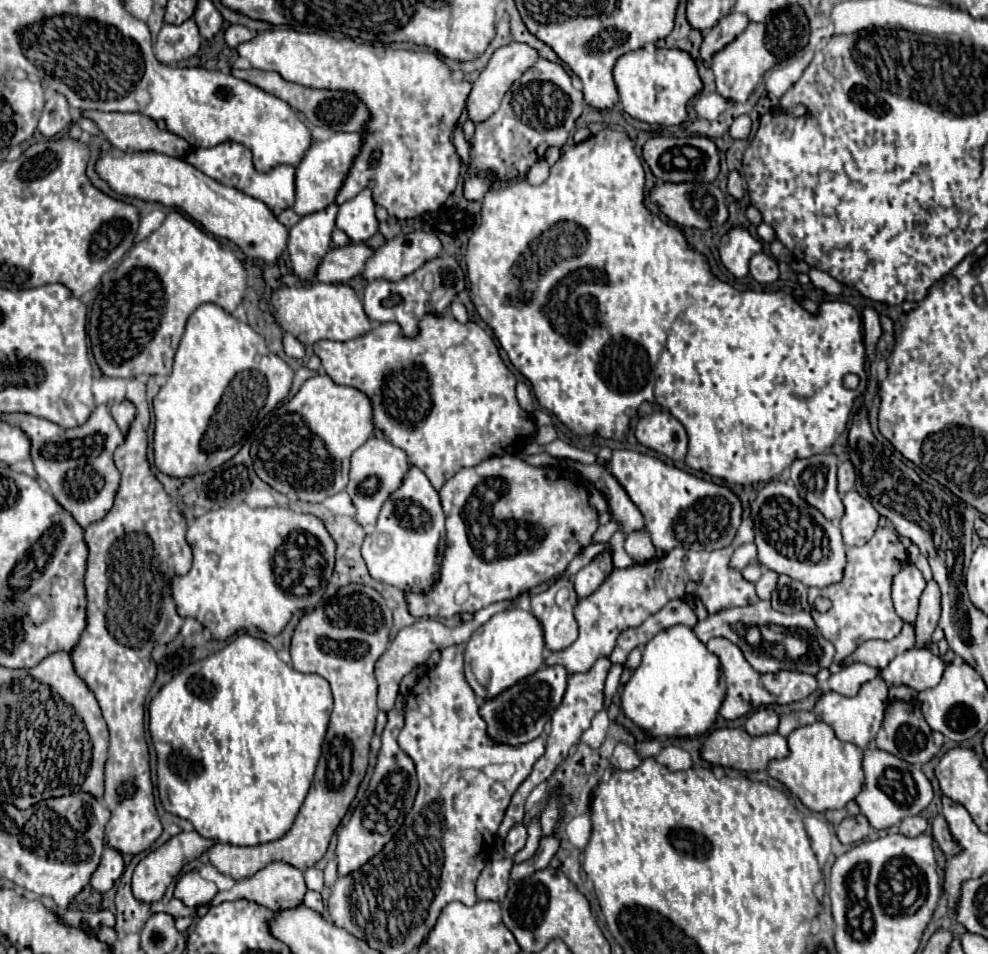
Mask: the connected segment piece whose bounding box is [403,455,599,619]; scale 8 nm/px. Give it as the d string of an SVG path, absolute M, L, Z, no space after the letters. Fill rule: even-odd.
M517 455L491 457L475 467L463 467L453 477L445 481L439 491L439 499L447 517L447 541L443 551L443 563L439 581L427 593L405 591L405 601L409 613L417 619L423 617L443 617L451 619L457 613L475 613L491 603L503 599L515 599L521 593L561 575L569 561L591 543L595 529L599 527L597 513L589 507L589 493L585 481L569 471L569 481L559 467L533 467L519 459ZM467 583L469 599L463 605L453 601L455 591Z

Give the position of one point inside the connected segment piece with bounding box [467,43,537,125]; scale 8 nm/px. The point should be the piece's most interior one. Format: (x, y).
(508, 63)

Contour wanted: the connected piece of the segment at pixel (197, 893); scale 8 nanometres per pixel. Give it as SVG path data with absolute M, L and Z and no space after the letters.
M189 871L185 875L181 875L181 879L177 881L175 887L175 897L181 899L187 907L197 907L203 905L207 901L211 901L217 893L215 883L205 881L199 871Z

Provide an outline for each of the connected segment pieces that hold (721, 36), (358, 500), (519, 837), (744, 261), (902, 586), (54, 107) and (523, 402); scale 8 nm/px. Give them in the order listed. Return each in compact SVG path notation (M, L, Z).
M733 11L729 15L725 15L723 19L719 19L717 25L703 37L703 43L701 43L701 59L703 61L709 61L717 51L721 51L737 35L741 35L747 25L749 25L747 15L733 13Z
M371 437L365 445L361 445L353 453L351 469L349 469L349 483L345 491L357 509L355 519L359 525L373 525L377 521L377 515L383 503L401 485L407 469L409 469L409 463L407 463L407 455L403 453L403 449L393 447L387 439L381 439L381 437Z
M523 823L513 825L509 829L509 833L507 833L507 839L505 839L505 851L507 851L507 855L513 857L517 851L521 851L525 847L525 843L527 843L527 827Z
M735 227L731 229L727 235L723 235L721 239L721 247L719 247L719 255L721 255L721 263L737 277L745 277L749 273L749 259L761 251L761 241L751 237L747 229L743 227Z
M905 565L903 573L899 573L899 577L895 577L893 603L895 603L895 611L899 613L899 617L903 617L903 621L915 623L919 597L923 593L925 585L927 585L927 581L915 565Z
M53 93L51 99L43 107L37 131L45 139L53 139L57 133L61 133L71 123L71 119L73 119L73 115L67 105L67 99L59 97L59 93Z
M519 383L517 385L517 399L519 399L519 405L533 415L535 407L533 407L533 399L531 399L531 393L529 393L529 387L525 383Z

